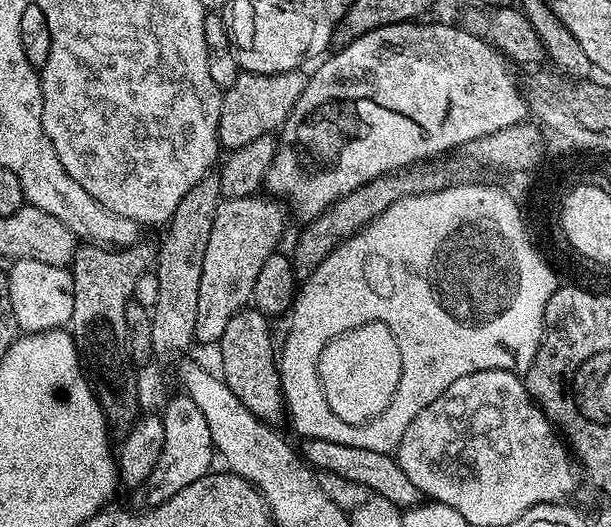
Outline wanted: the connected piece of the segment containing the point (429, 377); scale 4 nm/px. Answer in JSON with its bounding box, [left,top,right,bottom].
[277,182,551,454]

